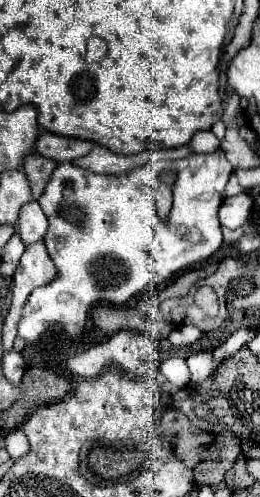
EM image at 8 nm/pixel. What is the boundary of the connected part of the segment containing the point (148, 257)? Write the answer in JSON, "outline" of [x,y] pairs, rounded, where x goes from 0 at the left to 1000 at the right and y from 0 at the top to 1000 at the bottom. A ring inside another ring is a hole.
{"outline":[[[858,304],[750,308],[712,320],[681,320],[681,324],[588,324],[588,328],[519,336],[496,348],[465,348],[465,352],[373,352],[358,344],[288,336],[273,328],[219,332],[165,392],[150,396],[150,412],[173,425],[181,445],[188,445],[165,489],[181,497],[196,525],[227,541],[227,557],[181,573],[135,581],[112,594],[96,622],[88,622],[88,642],[73,650],[73,678],[88,678],[96,686],[119,686],[119,690],[158,690],[188,678],[196,662],[227,658],[258,678],[288,682],[319,670],[319,658],[335,646],[335,626],[342,626],[350,610],[396,602],[435,614],[465,614],[535,586],[631,571],[681,545],[781,529],[858,489],[835,425],[842,425],[842,412],[858,408],[850,388],[888,356],[888,348],[896,348],[896,336],[873,324]],[[627,340],[681,348],[673,416],[650,429],[642,449],[612,445],[604,425],[596,425],[596,400],[588,400],[588,380],[604,380],[612,344],[627,344]],[[242,408],[296,412],[327,425],[319,457],[296,457],[296,453],[265,449],[250,437],[235,437]]]}

